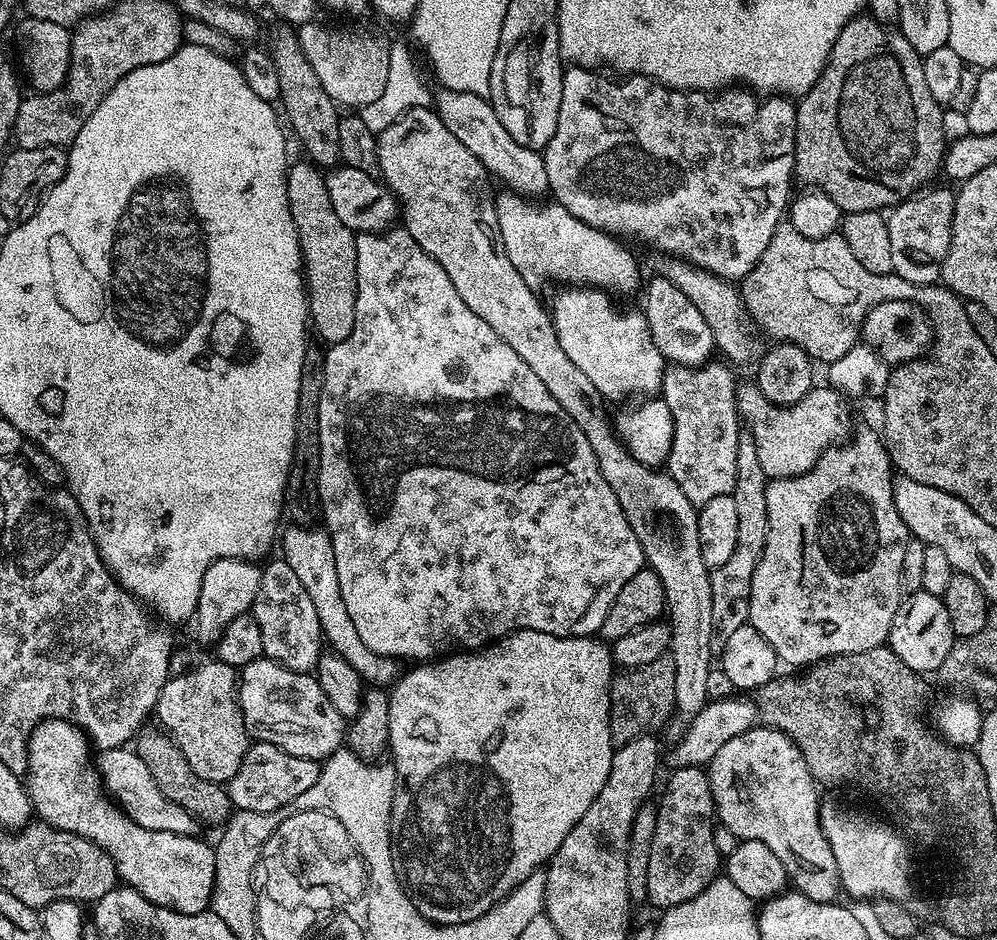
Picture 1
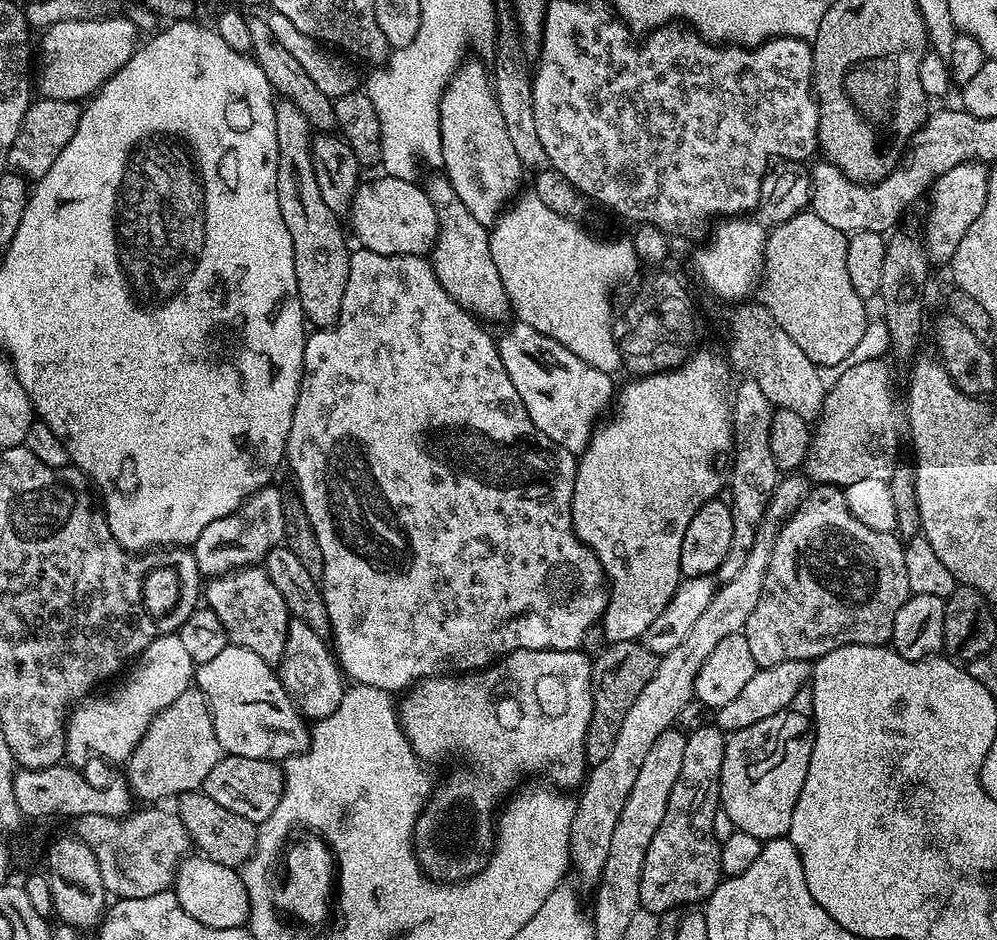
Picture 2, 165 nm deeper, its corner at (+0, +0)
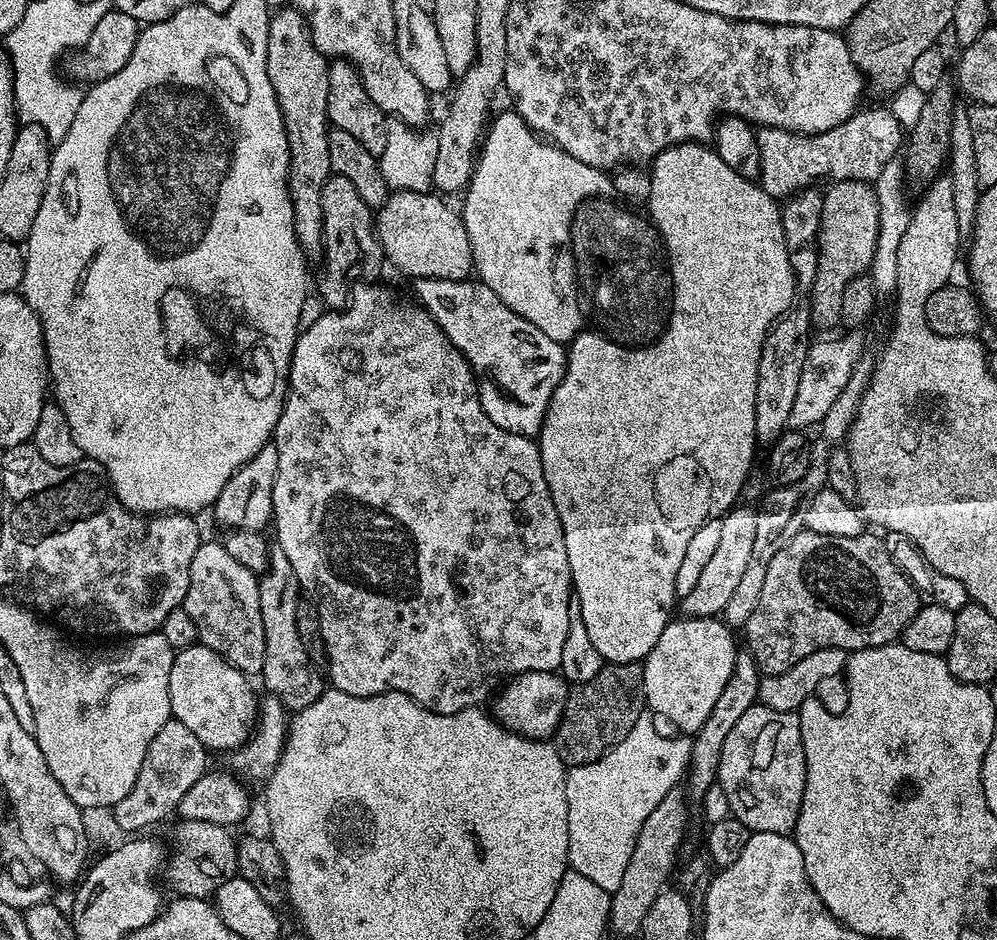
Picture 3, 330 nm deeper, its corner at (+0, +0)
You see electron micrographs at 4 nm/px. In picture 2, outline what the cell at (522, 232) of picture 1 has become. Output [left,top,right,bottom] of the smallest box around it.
[439,58,526,222]

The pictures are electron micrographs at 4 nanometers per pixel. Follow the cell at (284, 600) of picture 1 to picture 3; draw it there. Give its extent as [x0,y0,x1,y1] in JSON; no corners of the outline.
[182,542,266,678]

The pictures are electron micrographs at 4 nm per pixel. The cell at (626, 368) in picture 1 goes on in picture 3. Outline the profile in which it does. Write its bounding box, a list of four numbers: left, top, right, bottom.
[462,110,614,345]

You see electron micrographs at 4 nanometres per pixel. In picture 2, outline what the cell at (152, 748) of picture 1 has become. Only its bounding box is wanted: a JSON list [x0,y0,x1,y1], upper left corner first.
[174,790,257,869]

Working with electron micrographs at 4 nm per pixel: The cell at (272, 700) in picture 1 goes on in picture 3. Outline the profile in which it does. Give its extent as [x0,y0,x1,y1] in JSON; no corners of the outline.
[170,643,258,750]

